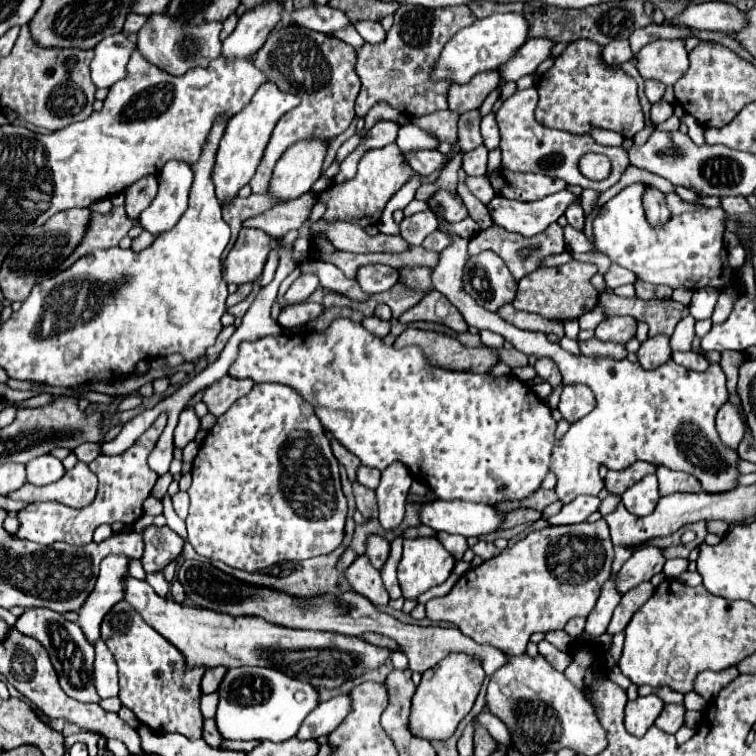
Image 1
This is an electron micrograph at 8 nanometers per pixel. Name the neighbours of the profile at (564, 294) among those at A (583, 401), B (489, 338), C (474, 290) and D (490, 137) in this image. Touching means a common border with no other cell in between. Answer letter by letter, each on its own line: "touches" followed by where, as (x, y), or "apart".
A: apart
B: apart
C: touches (516, 294)
D: apart

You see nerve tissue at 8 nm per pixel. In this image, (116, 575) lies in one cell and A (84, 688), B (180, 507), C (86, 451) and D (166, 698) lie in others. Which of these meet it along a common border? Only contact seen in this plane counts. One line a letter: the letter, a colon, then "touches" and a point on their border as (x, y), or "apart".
A: touches (84, 633)
B: apart
C: apart
D: touches (106, 614)

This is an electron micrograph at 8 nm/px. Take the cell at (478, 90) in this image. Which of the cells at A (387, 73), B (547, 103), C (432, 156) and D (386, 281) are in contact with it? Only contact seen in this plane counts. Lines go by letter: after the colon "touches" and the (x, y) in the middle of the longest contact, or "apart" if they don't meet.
A: touches (447, 97)
B: apart
C: apart
D: apart

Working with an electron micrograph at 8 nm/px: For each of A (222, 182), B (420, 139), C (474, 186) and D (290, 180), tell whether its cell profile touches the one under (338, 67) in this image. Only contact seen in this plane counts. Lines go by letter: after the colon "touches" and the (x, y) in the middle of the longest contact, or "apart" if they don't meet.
A: touches (276, 122)
B: apart
C: apart
D: touches (286, 149)

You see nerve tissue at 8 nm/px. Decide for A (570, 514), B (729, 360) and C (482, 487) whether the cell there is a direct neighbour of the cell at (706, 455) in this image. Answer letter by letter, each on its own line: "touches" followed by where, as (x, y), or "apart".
A: touches (580, 496)
B: touches (725, 377)
C: touches (551, 456)

